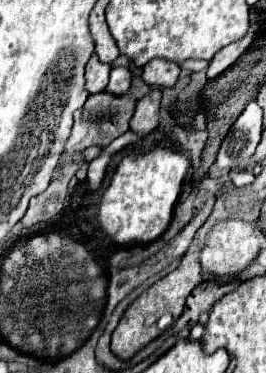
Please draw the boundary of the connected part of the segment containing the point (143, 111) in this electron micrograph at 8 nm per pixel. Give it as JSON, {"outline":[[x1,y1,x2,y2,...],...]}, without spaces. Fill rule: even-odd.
{"outline":[[155,89,137,101,133,117,129,121,129,127,133,131,147,135,159,125,159,99,161,99,161,91]]}

